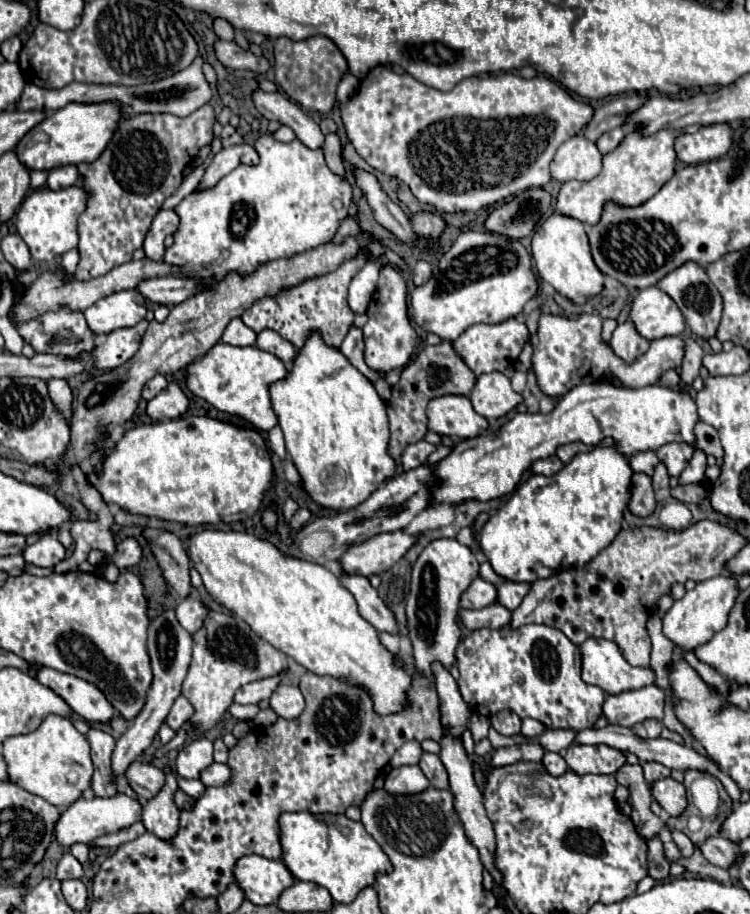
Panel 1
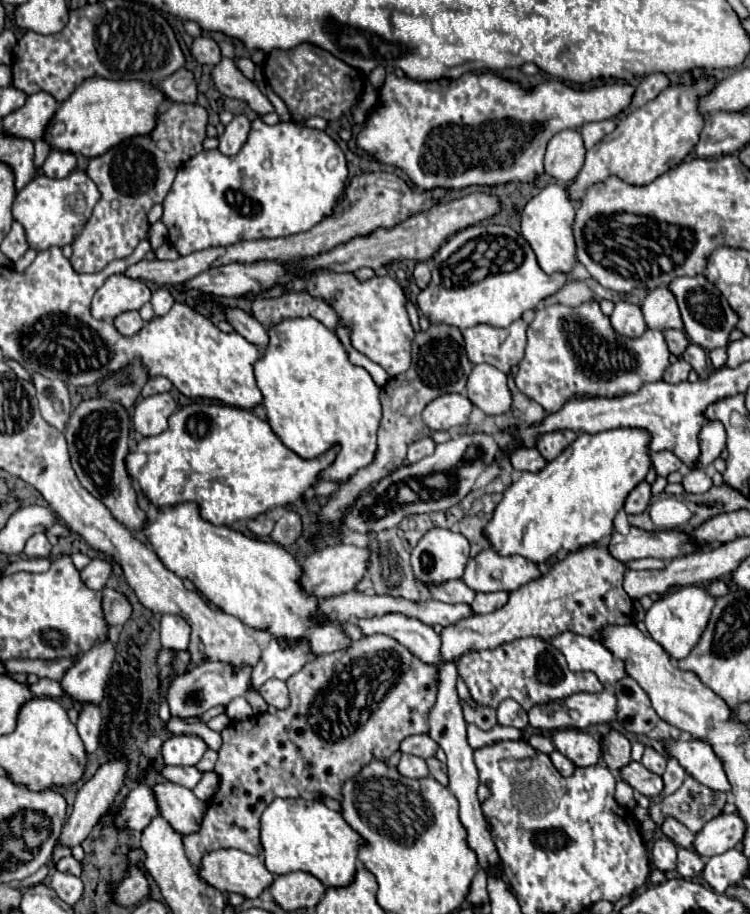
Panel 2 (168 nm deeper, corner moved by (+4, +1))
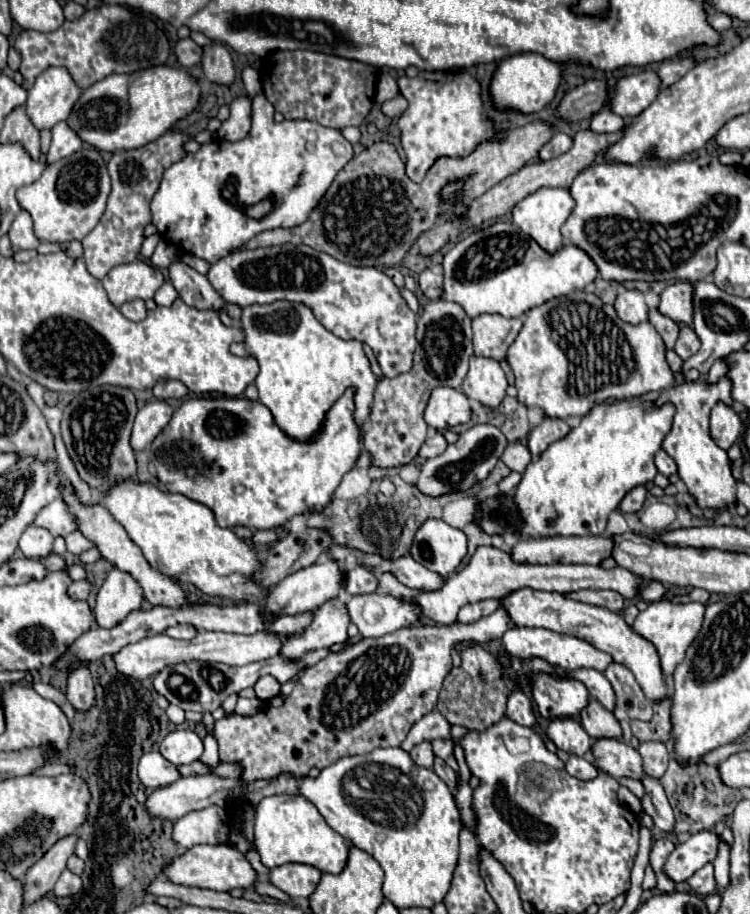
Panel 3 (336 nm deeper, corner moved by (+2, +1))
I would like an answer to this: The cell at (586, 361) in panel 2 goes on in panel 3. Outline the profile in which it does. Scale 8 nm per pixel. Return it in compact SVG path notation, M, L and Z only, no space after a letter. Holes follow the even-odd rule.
M573 291L561 299L547 301L527 313L525 325L507 351L507 363L515 373L517 399L527 407L541 407L547 417L565 419L569 415L587 415L597 403L609 399L637 399L659 393L675 385L675 375L665 359L665 345L655 327L645 321L643 325L627 325L619 321L615 309L605 305L597 295Z

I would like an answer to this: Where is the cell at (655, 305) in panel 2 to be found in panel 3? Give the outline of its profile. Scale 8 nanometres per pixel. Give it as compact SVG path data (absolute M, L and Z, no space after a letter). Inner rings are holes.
M673 283L663 289L659 301L659 313L673 319L675 323L691 325L693 323L693 305L691 305L691 283Z

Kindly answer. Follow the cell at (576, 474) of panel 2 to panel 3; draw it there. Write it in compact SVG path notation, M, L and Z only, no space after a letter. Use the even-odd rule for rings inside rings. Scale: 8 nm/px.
M607 401L607 405L595 405L563 441L555 441L547 453L541 453L541 457L525 469L513 497L523 521L521 535L531 535L535 539L555 535L603 535L609 515L619 509L623 497L633 487L645 485L657 475L653 457L671 429L673 415L673 405L657 407L651 401Z

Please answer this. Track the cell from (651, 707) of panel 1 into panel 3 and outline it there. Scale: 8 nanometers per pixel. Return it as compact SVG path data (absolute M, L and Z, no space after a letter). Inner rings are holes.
M535 677L533 701L543 719L579 717L589 705L587 687L567 677Z

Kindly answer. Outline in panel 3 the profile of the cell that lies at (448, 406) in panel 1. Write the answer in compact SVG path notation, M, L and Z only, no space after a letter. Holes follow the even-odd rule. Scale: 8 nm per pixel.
M437 387L431 393L431 399L425 409L425 421L429 427L437 431L445 431L447 427L455 427L467 423L471 419L469 399L451 387Z

